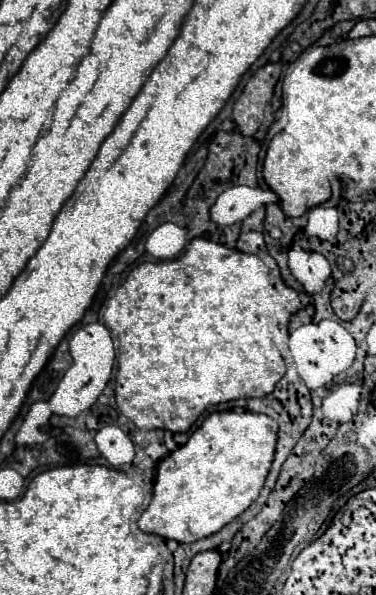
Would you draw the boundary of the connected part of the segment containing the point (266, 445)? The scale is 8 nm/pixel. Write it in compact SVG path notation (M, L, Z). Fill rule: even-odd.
M249 410L209 414L185 446L161 460L155 494L139 518L139 528L179 542L195 542L221 530L257 500L273 462L277 434L279 424L267 414Z

